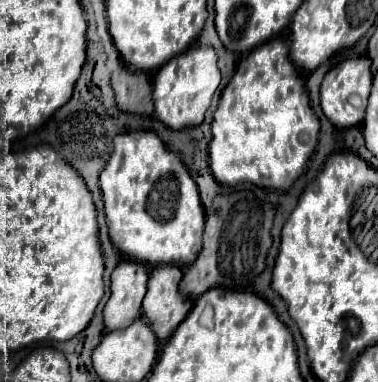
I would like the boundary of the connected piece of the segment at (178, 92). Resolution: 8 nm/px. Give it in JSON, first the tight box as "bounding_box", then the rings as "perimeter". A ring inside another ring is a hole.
{"bounding_box":[154,47,220,129],"perimeter":[[[192,47],[182,55],[176,55],[154,75],[156,117],[172,129],[184,129],[188,125],[202,123],[204,113],[210,107],[212,95],[218,85],[220,85],[220,69],[214,47]]]}

